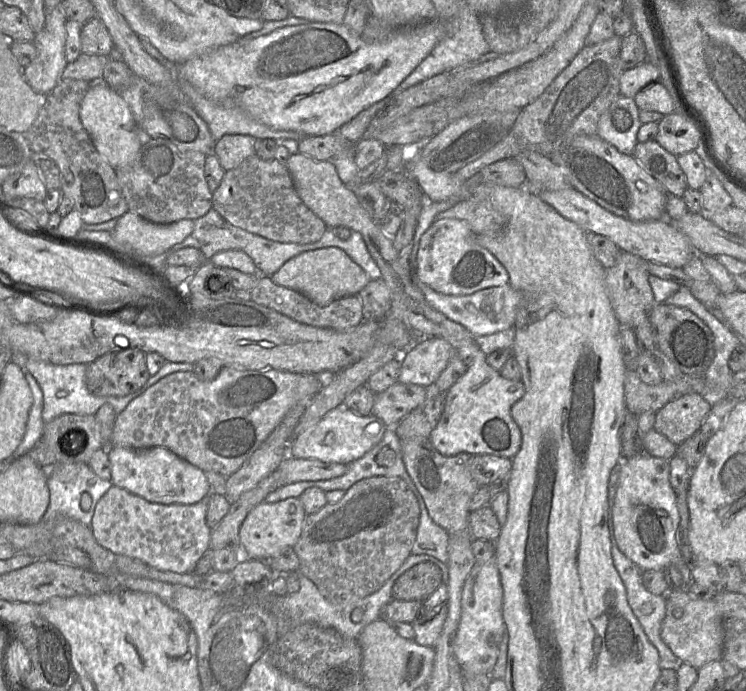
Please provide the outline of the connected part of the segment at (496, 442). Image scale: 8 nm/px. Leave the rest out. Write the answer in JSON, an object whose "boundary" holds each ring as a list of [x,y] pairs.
{"boundary":[[[481,349],[478,350],[473,363],[445,393],[444,410],[430,434],[433,447],[445,456],[464,452],[471,455],[491,454],[512,459],[521,447],[522,433],[511,415],[511,408],[524,395],[524,384],[521,380],[503,377],[499,371],[488,365],[486,357]]]}

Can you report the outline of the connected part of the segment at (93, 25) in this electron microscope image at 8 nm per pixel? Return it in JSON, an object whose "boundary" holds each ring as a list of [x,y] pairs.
{"boundary":[[[97,16],[87,21],[80,33],[81,51],[87,55],[114,55],[112,38],[101,19]]]}

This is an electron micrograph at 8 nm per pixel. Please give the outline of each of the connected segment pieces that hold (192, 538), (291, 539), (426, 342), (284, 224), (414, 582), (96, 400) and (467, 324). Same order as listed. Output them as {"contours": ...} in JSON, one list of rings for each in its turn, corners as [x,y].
{"contours":[[[[113,485],[99,499],[90,528],[98,544],[115,555],[136,558],[161,571],[190,573],[198,560],[210,550],[212,529],[206,523],[209,494],[194,504],[160,504],[145,500]]],[[[290,497],[274,503],[259,503],[248,512],[239,530],[240,546],[246,557],[268,561],[285,548],[294,547],[301,536],[306,517],[300,497]]],[[[422,338],[402,354],[399,382],[433,385],[455,352],[454,346],[444,338]]],[[[256,154],[246,158],[236,168],[225,172],[220,186],[213,192],[212,207],[233,226],[280,243],[313,243],[328,229],[298,196],[287,166],[276,159],[262,160]]],[[[423,562],[404,573],[394,584],[392,597],[398,601],[425,601],[442,584],[441,569]]],[[[28,358],[26,369],[30,372],[43,392],[43,410],[42,419],[44,424],[50,422],[55,417],[61,414],[79,414],[91,415],[95,414],[103,404],[110,404],[113,410],[118,415],[126,406],[135,398],[143,394],[148,388],[156,384],[160,379],[175,372],[194,372],[195,365],[188,362],[168,362],[161,367],[161,369],[154,375],[151,375],[147,382],[137,391],[125,396],[95,396],[91,394],[85,384],[85,375],[87,364],[51,364],[41,360]]],[[[417,280],[417,287],[422,291],[431,307],[463,326],[473,337],[490,335],[513,327],[517,313],[526,301],[525,294],[508,283],[460,296],[442,294],[419,280]]]]}

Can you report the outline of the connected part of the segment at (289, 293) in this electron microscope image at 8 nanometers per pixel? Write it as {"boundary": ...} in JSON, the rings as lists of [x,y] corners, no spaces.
{"boundary":[[[260,275],[258,284],[251,291],[252,301],[271,308],[297,322],[337,331],[347,331],[356,327],[364,320],[363,305],[359,295],[348,295],[337,299],[326,306],[319,306],[304,294],[276,284],[271,277]]]}

